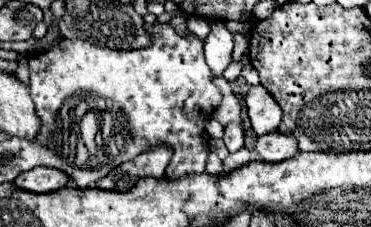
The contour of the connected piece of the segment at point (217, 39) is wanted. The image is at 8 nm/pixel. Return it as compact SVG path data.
M212 22L210 34L204 40L204 55L212 75L223 76L224 70L232 62L234 36L224 22Z

